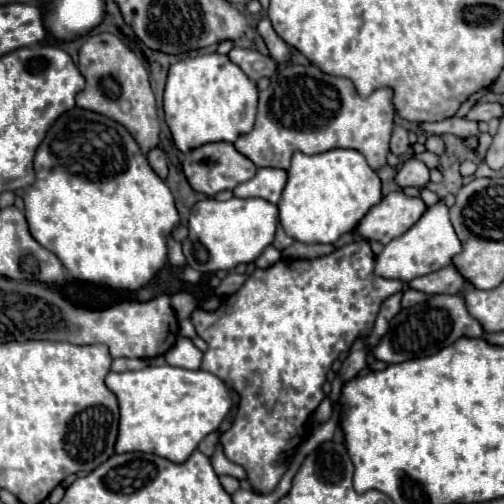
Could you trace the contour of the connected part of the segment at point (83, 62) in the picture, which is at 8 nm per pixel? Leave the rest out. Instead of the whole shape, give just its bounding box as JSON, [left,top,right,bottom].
[77,33,161,155]

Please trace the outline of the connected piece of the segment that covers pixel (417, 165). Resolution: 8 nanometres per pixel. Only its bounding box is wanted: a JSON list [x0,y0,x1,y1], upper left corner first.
[397,159,429,187]

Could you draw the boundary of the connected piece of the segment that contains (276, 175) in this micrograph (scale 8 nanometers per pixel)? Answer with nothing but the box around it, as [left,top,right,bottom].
[235,169,287,203]

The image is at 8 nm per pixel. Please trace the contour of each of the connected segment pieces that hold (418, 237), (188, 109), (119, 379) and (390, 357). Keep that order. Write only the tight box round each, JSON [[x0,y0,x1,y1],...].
[[375,201,461,283],[163,55,259,153],[105,365,231,463],[373,295,483,363]]

